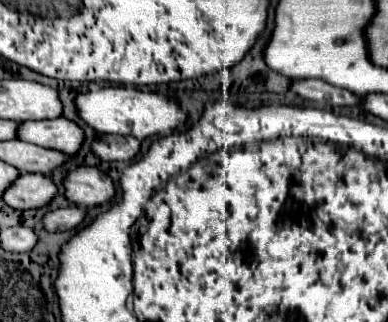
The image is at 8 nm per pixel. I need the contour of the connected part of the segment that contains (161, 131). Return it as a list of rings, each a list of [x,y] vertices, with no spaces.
[[[103,87],[97,91],[81,93],[73,99],[77,117],[93,127],[97,133],[115,133],[115,135],[131,135],[137,139],[145,139],[151,135],[165,135],[183,123],[183,109],[169,97],[159,93],[143,93],[139,89],[127,87]]]

